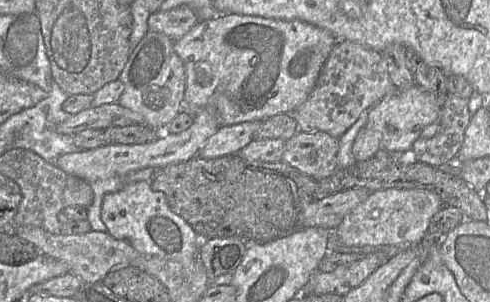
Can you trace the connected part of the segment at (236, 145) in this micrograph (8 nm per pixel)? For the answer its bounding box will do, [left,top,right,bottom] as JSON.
[197,121,264,159]

